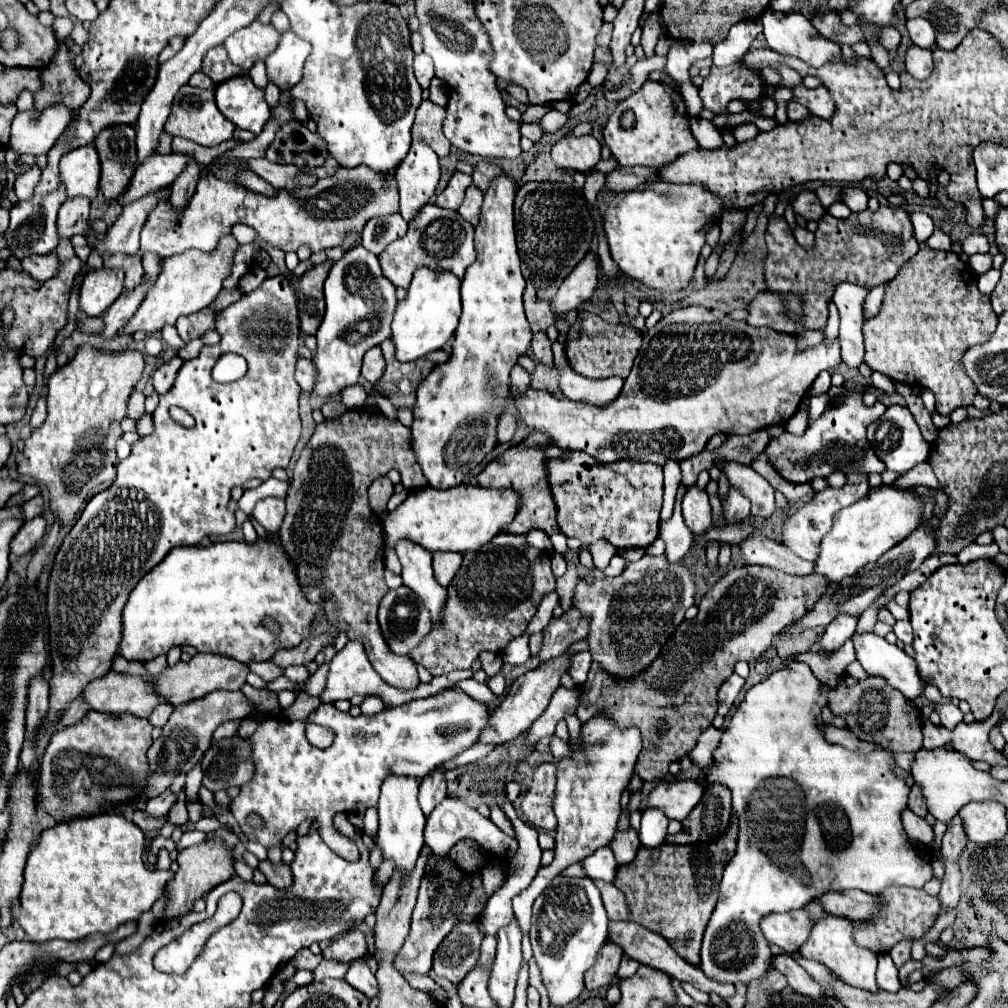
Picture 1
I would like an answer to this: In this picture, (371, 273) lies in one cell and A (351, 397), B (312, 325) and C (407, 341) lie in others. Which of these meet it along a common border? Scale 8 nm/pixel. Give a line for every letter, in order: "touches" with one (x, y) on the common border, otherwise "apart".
A: touches (347, 386)
B: touches (324, 299)
C: touches (391, 319)

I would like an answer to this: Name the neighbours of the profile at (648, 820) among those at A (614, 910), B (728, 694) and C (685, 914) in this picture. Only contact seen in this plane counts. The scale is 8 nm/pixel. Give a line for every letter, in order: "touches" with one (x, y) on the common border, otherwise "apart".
A: apart
B: apart
C: touches (653, 847)

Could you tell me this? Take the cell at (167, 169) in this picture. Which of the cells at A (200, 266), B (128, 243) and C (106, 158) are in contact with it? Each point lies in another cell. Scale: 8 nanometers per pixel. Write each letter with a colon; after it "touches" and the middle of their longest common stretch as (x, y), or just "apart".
A: apart
B: touches (146, 193)
C: touches (129, 182)

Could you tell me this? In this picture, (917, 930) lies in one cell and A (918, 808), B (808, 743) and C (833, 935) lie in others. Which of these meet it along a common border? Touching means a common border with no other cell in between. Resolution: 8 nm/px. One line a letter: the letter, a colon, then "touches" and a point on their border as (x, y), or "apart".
A: apart
B: touches (899, 887)
C: touches (857, 944)

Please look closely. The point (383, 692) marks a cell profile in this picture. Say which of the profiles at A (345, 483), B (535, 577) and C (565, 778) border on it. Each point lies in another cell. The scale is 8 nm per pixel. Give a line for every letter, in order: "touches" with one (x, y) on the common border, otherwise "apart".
A: touches (376, 670)
B: touches (441, 674)
C: apart

